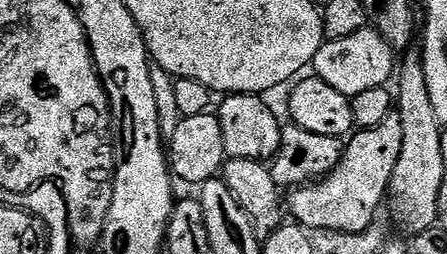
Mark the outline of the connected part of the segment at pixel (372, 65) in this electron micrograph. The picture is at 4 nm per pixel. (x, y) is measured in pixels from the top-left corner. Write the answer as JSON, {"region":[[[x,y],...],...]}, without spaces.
{"region":[[[367,28],[356,32],[353,36],[344,36],[344,40],[323,41],[320,52],[316,52],[312,70],[317,77],[332,84],[336,92],[355,98],[360,92],[368,92],[368,88],[380,88],[395,77],[396,51],[380,36],[377,30]]]}

